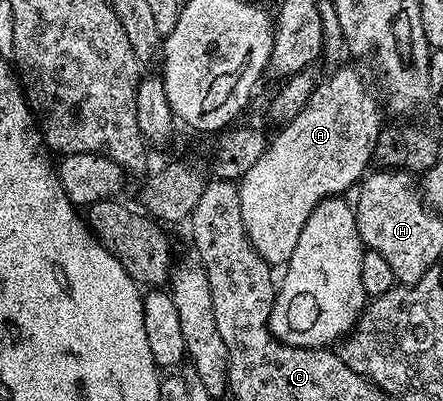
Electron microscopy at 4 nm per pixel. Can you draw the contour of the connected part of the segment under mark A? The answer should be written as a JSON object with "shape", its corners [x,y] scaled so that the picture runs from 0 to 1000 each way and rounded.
{"shape":[[[790,157],[754,175],[731,202],[727,195],[684,274],[661,299],[646,304],[623,342],[609,344],[589,397],[580,397],[580,406],[562,416],[549,449],[537,454],[544,556],[553,561],[562,606],[605,661],[646,663],[661,636],[661,616],[670,616],[670,596],[679,586],[679,566],[688,566],[688,546],[707,536],[707,516],[716,516],[716,506],[725,506],[731,491],[781,484],[781,471],[790,461],[792,469],[808,464],[815,444],[831,429],[828,409],[840,409],[847,367],[860,349],[856,319],[865,312],[865,292],[856,284],[860,252],[849,224],[840,222],[828,214],[817,177],[799,172]]]}

